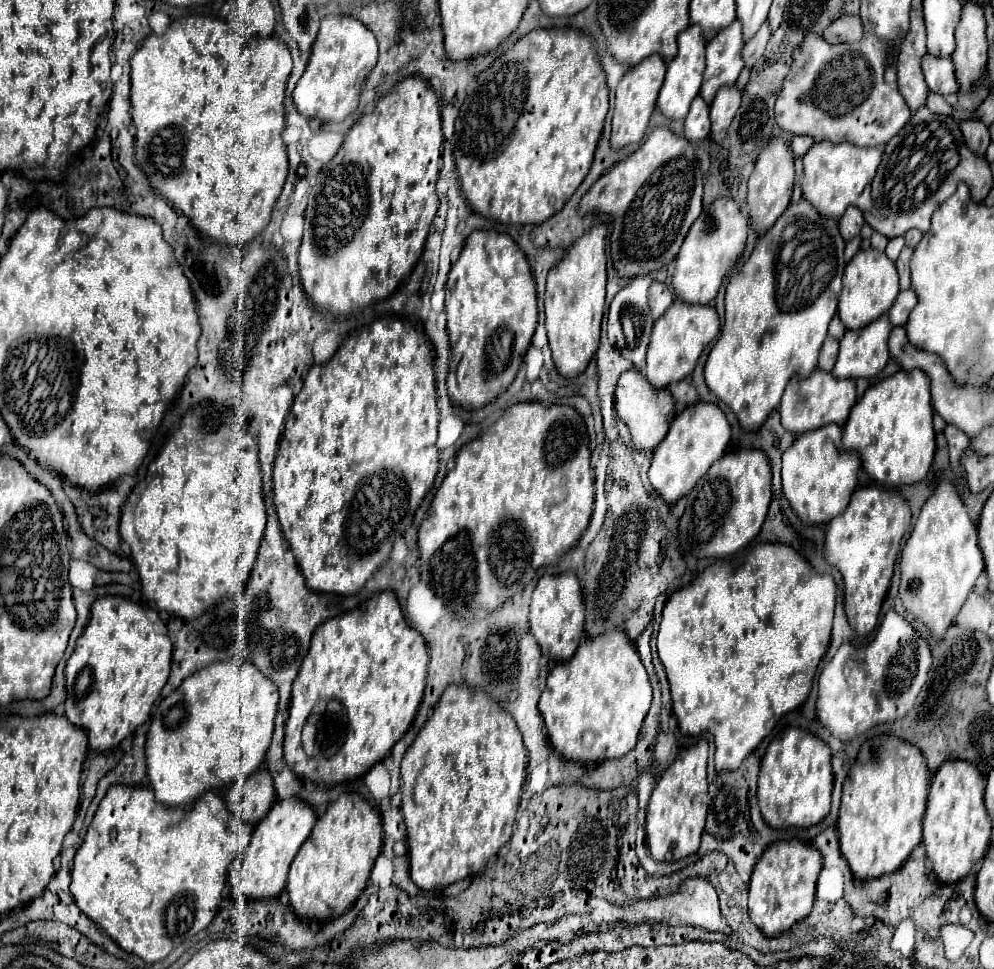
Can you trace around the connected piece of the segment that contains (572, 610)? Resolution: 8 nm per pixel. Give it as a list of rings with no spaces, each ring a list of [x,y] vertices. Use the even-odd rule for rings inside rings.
[[[574,572],[560,576],[542,576],[532,594],[530,632],[536,638],[542,654],[556,662],[566,662],[572,658],[580,640],[584,638],[584,604],[580,594],[580,584]]]

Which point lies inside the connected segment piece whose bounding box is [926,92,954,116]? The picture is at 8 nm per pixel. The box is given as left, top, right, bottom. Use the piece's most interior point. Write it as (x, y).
(936, 103)

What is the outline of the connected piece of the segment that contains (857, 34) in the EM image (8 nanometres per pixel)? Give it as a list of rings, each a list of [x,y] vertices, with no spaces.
[[[842,14],[824,30],[824,36],[830,42],[858,42],[862,38],[862,20],[860,16]]]

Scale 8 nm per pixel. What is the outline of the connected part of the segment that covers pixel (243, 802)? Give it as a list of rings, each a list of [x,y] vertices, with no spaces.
[[[258,770],[246,780],[238,806],[236,806],[236,794],[228,792],[226,796],[228,808],[244,824],[260,822],[260,818],[264,818],[264,814],[268,814],[268,810],[272,808],[274,800],[276,800],[276,792],[274,792],[272,776],[268,770]]]

